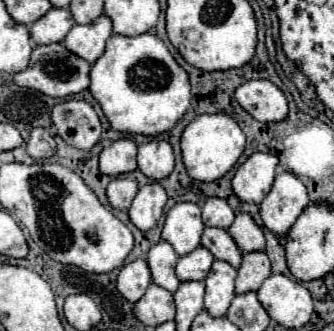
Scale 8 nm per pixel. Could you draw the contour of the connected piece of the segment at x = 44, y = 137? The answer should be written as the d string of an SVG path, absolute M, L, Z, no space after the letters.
M36 127L36 129L30 133L26 151L28 151L28 155L30 155L32 159L48 159L48 157L52 157L54 151L56 151L56 141L54 141L54 137L50 135L48 129Z

